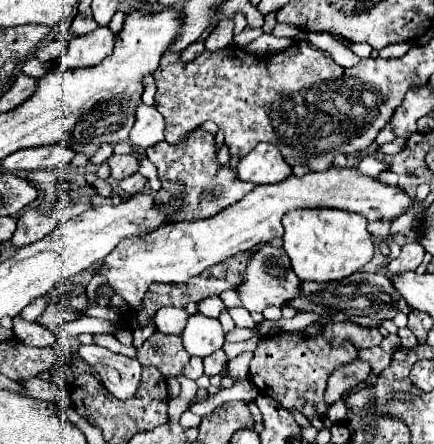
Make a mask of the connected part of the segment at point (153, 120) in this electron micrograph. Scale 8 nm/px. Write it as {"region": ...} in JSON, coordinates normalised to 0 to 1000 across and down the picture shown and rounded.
{"region":[[[325,232],[311,250],[311,282],[297,304],[302,327],[316,336],[353,331],[357,322],[376,318],[376,309],[380,309],[376,300],[380,300],[376,259],[357,241],[339,241]]]}

